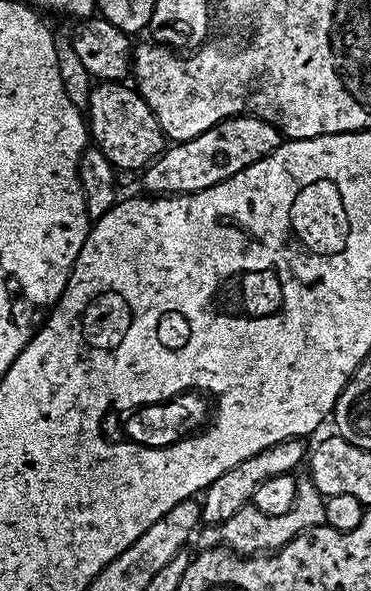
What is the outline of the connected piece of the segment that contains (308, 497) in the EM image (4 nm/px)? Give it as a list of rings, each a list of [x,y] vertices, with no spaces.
[[[309,478],[299,480],[297,490],[297,502],[289,514],[261,514],[254,506],[246,506],[237,510],[235,514],[223,524],[218,525],[218,543],[222,547],[230,548],[231,551],[240,554],[270,554],[280,548],[284,548],[297,534],[307,532],[310,528],[318,528],[325,518],[324,497],[313,486]]]

